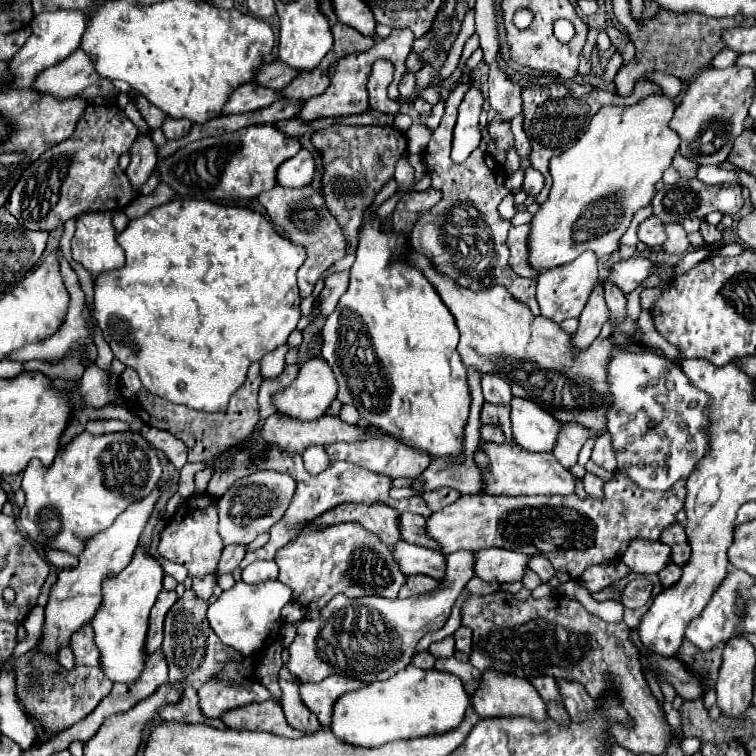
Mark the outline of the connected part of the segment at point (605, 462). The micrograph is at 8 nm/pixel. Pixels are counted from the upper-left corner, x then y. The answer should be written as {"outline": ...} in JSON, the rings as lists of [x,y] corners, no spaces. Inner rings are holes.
{"outline":[[[603,433],[595,447],[593,447],[593,455],[591,455],[593,463],[607,469],[607,471],[617,471],[617,461],[615,461],[615,455],[613,455],[613,447],[611,447],[611,439],[607,433]]]}

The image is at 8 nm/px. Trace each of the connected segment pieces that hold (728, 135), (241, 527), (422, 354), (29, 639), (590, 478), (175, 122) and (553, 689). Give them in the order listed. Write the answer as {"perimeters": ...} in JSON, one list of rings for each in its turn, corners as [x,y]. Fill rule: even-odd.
{"perimeters":[[[[703,69],[697,79],[683,93],[669,127],[681,137],[679,153],[697,165],[721,165],[731,147],[733,139],[747,129],[747,109],[753,101],[755,73],[751,69]]],[[[257,471],[245,479],[239,479],[221,499],[219,499],[218,532],[224,546],[247,545],[257,535],[269,531],[287,511],[295,491],[295,481],[277,471]]],[[[371,217],[361,229],[357,259],[351,267],[349,289],[339,299],[335,311],[323,325],[323,349],[321,355],[331,365],[337,383],[341,403],[351,403],[361,413],[361,421],[373,423],[389,433],[395,441],[425,451],[431,459],[447,457],[463,463],[463,429],[469,417],[471,393],[467,385],[467,367],[457,353],[459,331],[451,311],[443,305],[441,297],[425,275],[405,261],[393,263],[393,257],[409,249],[407,237],[395,231],[383,233],[379,219]]],[[[35,607],[31,613],[29,613],[29,617],[25,619],[25,629],[27,629],[27,635],[25,635],[25,639],[15,647],[15,653],[13,653],[13,657],[19,657],[19,655],[23,655],[25,651],[31,651],[31,649],[35,649],[37,647],[37,643],[41,641],[41,635],[43,635],[43,621],[45,621],[45,617],[43,617],[43,607]]],[[[587,473],[585,477],[583,477],[583,485],[585,485],[585,491],[587,491],[587,495],[593,495],[593,497],[601,497],[603,495],[603,479],[599,479],[597,475],[591,475],[591,473]]],[[[165,117],[163,125],[161,125],[161,131],[165,133],[165,137],[169,141],[175,141],[175,139],[181,139],[189,133],[191,129],[191,123],[189,119],[173,119],[173,117]]],[[[533,677],[529,679],[533,687],[539,691],[541,699],[545,703],[561,703],[561,695],[557,695],[557,681],[553,677]]]]}

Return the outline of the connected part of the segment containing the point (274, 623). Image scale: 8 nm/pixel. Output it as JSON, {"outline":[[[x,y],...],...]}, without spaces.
{"outline":[[[239,581],[229,591],[223,591],[221,597],[217,597],[217,601],[213,605],[209,605],[207,619],[209,619],[209,625],[215,631],[215,635],[225,645],[229,645],[245,655],[245,661],[239,667],[237,667],[237,663],[227,663],[217,679],[231,683],[231,681],[241,681],[251,675],[255,655],[261,653],[267,645],[271,645],[279,637],[279,629],[283,625],[281,609],[287,601],[291,601],[291,591],[281,581],[265,581],[265,583],[257,583],[257,585],[247,585],[247,583]]]}

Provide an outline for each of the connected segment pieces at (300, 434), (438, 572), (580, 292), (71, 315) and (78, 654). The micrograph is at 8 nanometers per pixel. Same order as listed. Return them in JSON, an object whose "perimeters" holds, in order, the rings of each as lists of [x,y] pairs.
{"perimeters":[[[[275,413],[265,421],[263,437],[267,443],[277,443],[285,451],[303,453],[309,445],[359,441],[363,439],[363,431],[355,425],[343,423],[335,415],[321,415],[301,423],[299,419],[289,419]]],[[[403,541],[403,543],[395,543],[393,559],[401,567],[403,575],[423,573],[437,581],[443,579],[441,575],[445,575],[445,557],[435,549],[427,549]]],[[[585,251],[569,265],[543,271],[537,279],[537,301],[541,305],[541,315],[553,319],[555,323],[561,323],[569,317],[579,317],[597,283],[597,257],[593,255],[593,251]]],[[[57,249],[57,259],[59,259],[59,267],[61,267],[61,277],[63,277],[63,283],[65,283],[65,287],[67,287],[67,291],[69,291],[69,295],[71,295],[69,311],[67,311],[67,319],[65,319],[63,327],[61,327],[61,329],[59,329],[59,331],[57,331],[51,339],[45,339],[43,343],[35,343],[35,345],[25,345],[25,347],[21,347],[19,351],[15,351],[15,353],[9,357],[9,359],[13,359],[13,361],[41,359],[41,361],[47,361],[47,363],[59,363],[59,361],[67,355],[67,351],[69,351],[73,345],[83,347],[83,349],[87,351],[87,355],[89,355],[89,359],[91,359],[91,361],[95,361],[95,359],[97,359],[97,349],[95,349],[95,343],[93,343],[93,339],[91,339],[91,335],[89,335],[89,331],[87,331],[87,323],[85,323],[85,319],[83,319],[83,303],[85,303],[85,293],[83,293],[83,289],[81,289],[81,285],[79,285],[77,273],[71,269],[69,261],[63,257],[61,249]]],[[[87,623],[81,627],[81,631],[75,631],[69,639],[69,647],[75,653],[75,665],[87,665],[87,667],[101,667],[99,663],[99,651],[93,643],[93,627]]]]}

